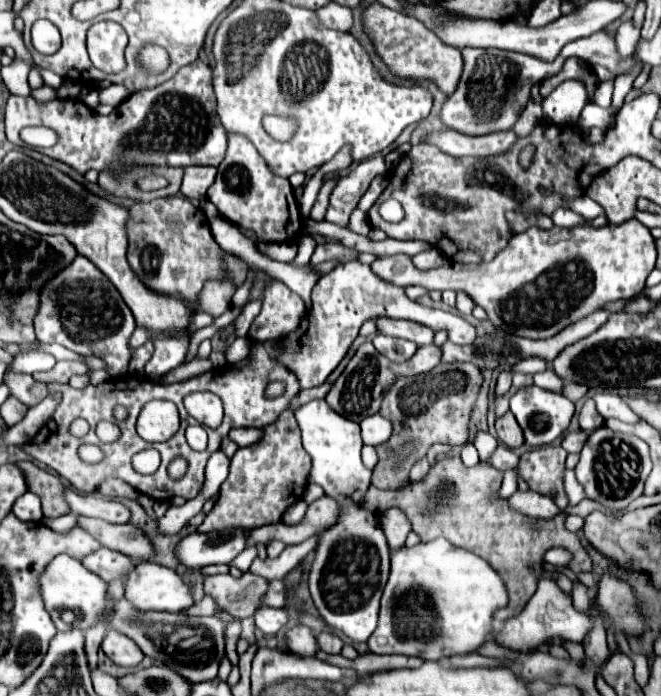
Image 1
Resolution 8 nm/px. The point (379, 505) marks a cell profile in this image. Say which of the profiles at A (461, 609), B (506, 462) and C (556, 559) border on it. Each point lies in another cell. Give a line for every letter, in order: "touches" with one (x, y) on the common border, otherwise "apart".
A: touches (485, 561)
B: touches (491, 467)
C: touches (561, 547)

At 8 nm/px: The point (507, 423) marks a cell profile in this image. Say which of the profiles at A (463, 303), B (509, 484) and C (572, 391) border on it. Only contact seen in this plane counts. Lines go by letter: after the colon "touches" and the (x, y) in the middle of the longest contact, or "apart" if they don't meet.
A: apart
B: apart
C: apart

